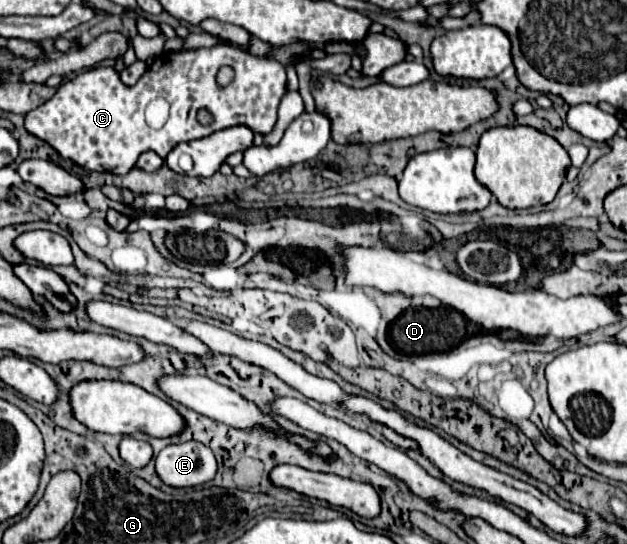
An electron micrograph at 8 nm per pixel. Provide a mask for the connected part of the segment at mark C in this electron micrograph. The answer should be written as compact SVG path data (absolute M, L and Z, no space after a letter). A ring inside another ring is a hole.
M216 44L212 48L160 54L134 86L122 84L114 68L100 66L86 70L60 84L50 100L30 110L24 118L24 128L84 170L104 170L124 176L134 168L142 152L152 150L164 158L180 142L206 138L234 124L246 124L262 134L272 132L278 102L284 94L286 70L280 62L258 58L238 46ZM220 66L232 66L234 70L234 80L226 88L220 88L214 80ZM154 98L164 98L170 104L168 122L160 130L150 128L144 120L146 104ZM198 108L212 112L214 122L210 126L202 126L196 120Z

